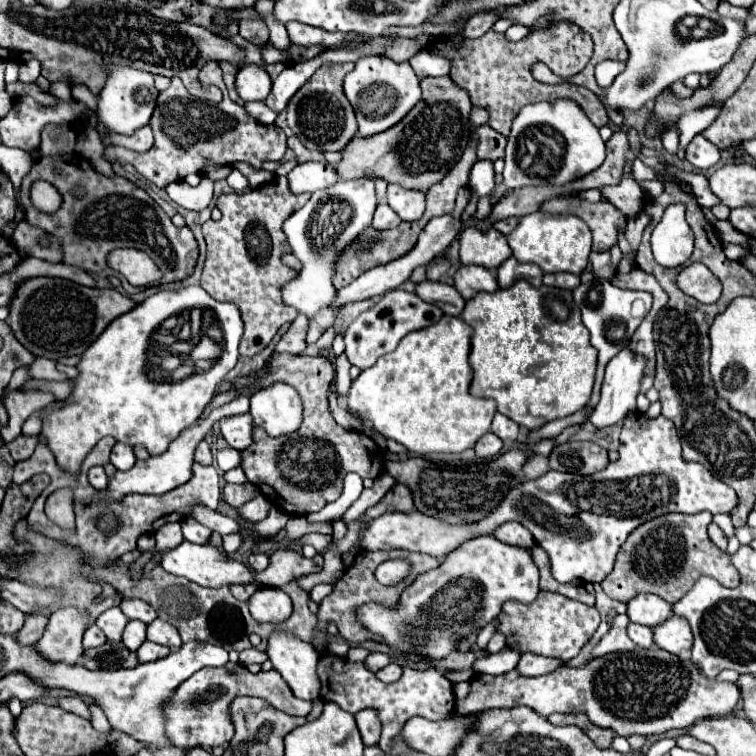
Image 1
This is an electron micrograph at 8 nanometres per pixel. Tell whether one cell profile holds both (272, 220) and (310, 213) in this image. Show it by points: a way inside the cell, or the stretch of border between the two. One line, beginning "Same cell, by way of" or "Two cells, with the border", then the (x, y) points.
Two cells, with the border (290, 253), (290, 246), (286, 243), (286, 236), (282, 229), (283, 224), (291, 214), (300, 210), (310, 200), (312, 195)

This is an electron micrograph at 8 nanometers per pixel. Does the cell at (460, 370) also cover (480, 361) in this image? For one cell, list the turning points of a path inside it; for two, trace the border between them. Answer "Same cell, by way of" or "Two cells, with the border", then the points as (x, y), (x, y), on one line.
Two cells, with the border (461, 317), (474, 330), (473, 337), (471, 338), (471, 353), (469, 354), (469, 364), (473, 369), (470, 393), (479, 398), (494, 399), (498, 411)

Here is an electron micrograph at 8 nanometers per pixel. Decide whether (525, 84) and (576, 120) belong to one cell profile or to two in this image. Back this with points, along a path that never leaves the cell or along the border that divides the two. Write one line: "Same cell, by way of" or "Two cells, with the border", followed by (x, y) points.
Two cells, with the border (512, 123), (515, 116), (525, 106), (544, 101), (553, 103), (560, 99), (571, 99), (583, 109), (589, 120), (600, 128)

